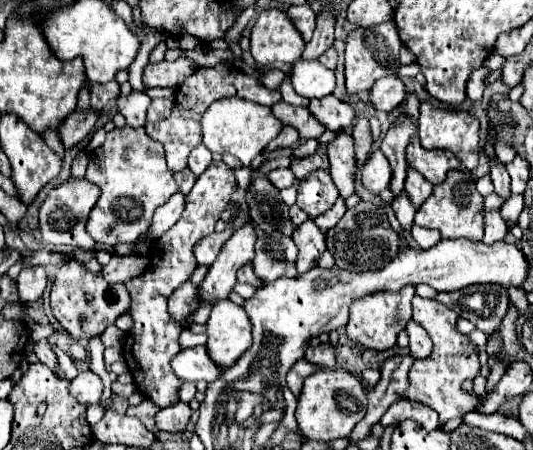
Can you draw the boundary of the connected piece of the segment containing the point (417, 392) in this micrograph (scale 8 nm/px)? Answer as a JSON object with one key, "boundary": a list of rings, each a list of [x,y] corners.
{"boundary":[[[416,295],[412,299],[412,307],[414,307],[412,319],[424,321],[424,329],[430,333],[430,337],[434,341],[434,349],[430,353],[430,359],[416,359],[414,365],[410,367],[410,373],[408,373],[410,385],[406,389],[406,395],[402,395],[402,399],[428,405],[430,409],[434,409],[438,413],[440,425],[444,425],[448,419],[474,411],[480,405],[480,397],[462,387],[462,381],[474,379],[476,375],[480,375],[478,347],[470,343],[468,335],[464,335],[456,329],[458,315],[452,309],[448,309],[446,305],[436,303],[434,299],[422,299]]]}

